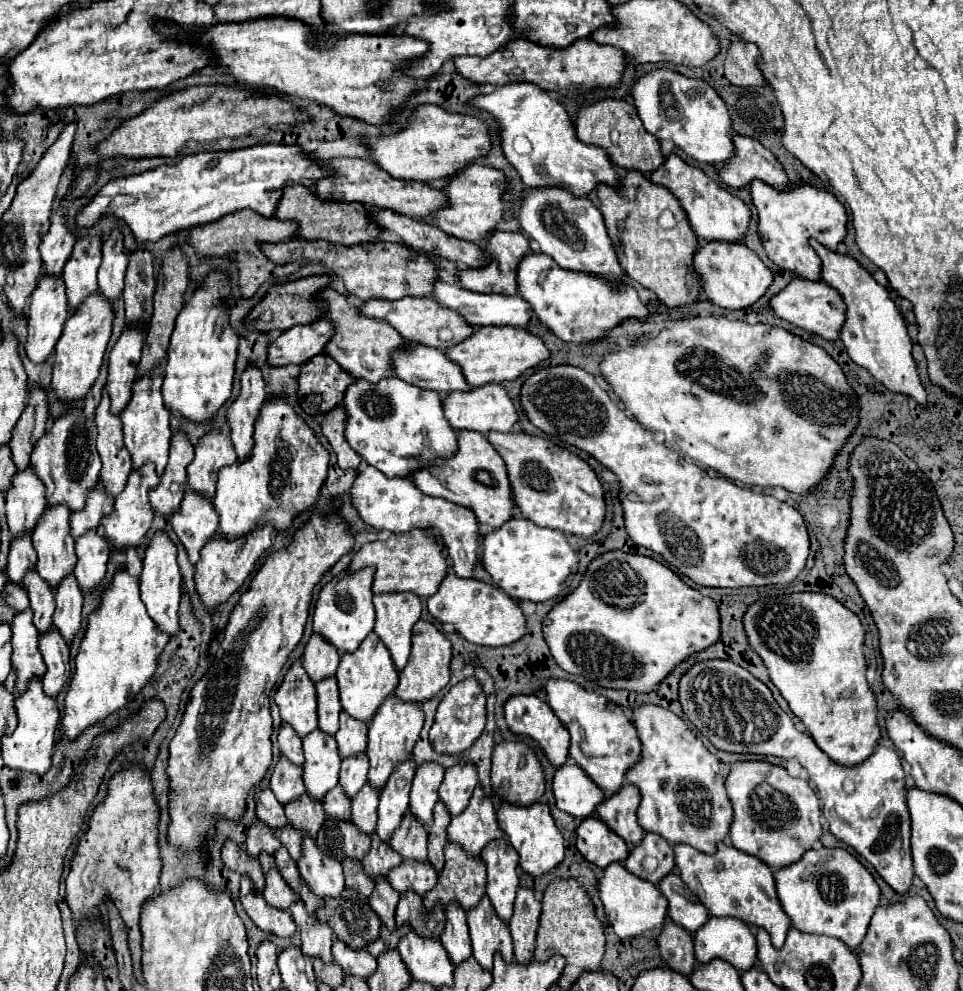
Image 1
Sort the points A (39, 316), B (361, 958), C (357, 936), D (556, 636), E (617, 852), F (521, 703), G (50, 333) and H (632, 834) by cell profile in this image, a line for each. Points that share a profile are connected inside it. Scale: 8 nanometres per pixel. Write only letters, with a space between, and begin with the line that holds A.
A G
B
C
D
E
F
H

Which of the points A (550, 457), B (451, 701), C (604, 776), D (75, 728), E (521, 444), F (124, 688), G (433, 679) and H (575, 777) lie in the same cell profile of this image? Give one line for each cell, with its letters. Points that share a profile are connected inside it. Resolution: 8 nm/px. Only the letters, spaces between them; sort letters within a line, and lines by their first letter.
A E
B
C
D F
G
H

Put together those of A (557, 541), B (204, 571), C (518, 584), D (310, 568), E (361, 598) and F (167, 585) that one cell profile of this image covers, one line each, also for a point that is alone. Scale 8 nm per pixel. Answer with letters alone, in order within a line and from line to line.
A C
B
D
E
F

